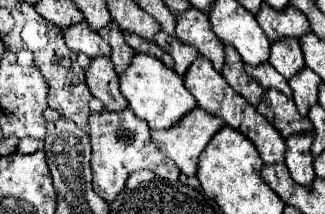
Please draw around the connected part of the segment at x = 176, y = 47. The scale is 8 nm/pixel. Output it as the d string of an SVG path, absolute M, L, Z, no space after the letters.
M159 31L155 35L155 43L159 47L165 47L167 49L167 53L175 61L175 71L179 75L183 75L187 71L187 67L193 63L193 59L197 57L197 49L193 49L193 45L187 45L187 43L179 41L177 37L171 37L171 35L163 33L163 31Z

